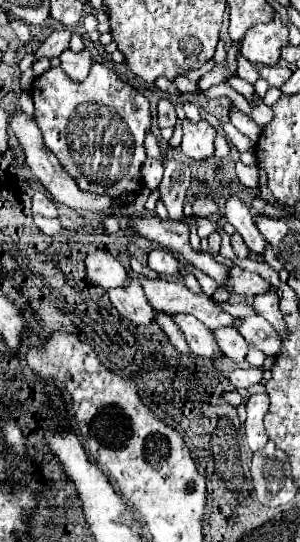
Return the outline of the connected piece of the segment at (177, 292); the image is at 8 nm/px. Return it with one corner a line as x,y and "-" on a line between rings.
140,279
140,285
144,287
148,303
158,311
166,315
174,313
190,313
196,319
200,319
204,325
208,325
212,331
220,327
232,327
232,315
224,313
218,303
212,301
212,297
202,293
192,293
184,281
174,279

